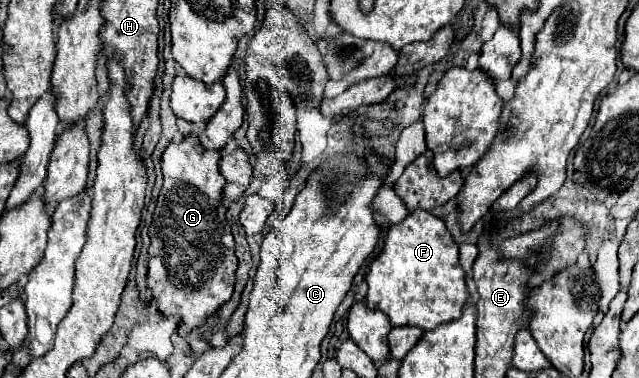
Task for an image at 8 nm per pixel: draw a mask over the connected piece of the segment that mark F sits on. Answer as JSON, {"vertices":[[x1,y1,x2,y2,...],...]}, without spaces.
{"vertices":[[422,209,412,211,402,223,390,227,382,253,368,267,366,281,368,281,366,305,370,309,378,309,386,313,394,327,416,325,424,331,432,331,438,325,458,319,460,313,464,311,464,305,470,301,470,293,466,287,466,273,460,265,458,245,454,243,444,221,436,217,434,213,422,211]]}

